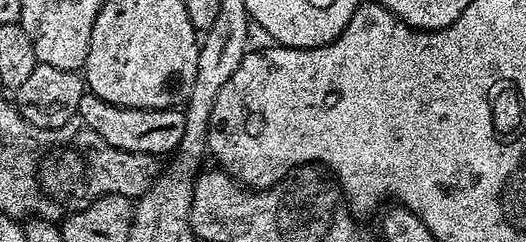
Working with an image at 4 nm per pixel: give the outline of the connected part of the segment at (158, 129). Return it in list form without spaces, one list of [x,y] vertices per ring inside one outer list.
[[[84,92],[79,105],[78,121],[88,126],[105,144],[113,144],[113,148],[121,148],[134,154],[170,155],[178,149],[181,136],[185,136],[183,110],[146,110],[145,108],[125,108],[117,104],[109,104],[101,100],[101,96]]]

